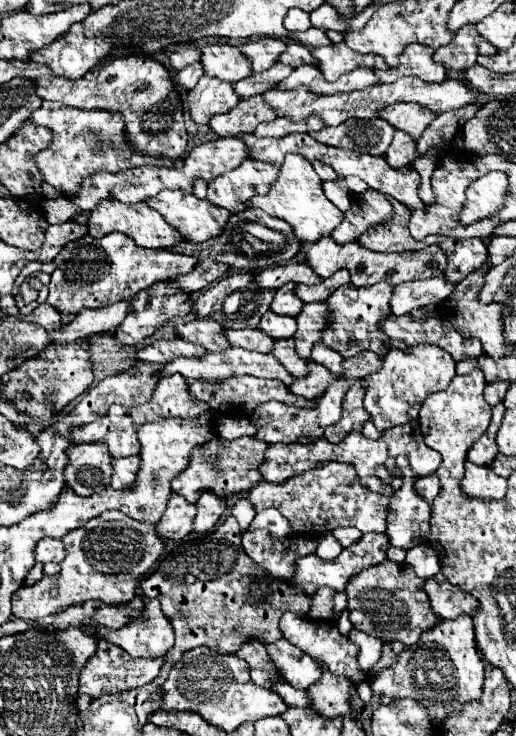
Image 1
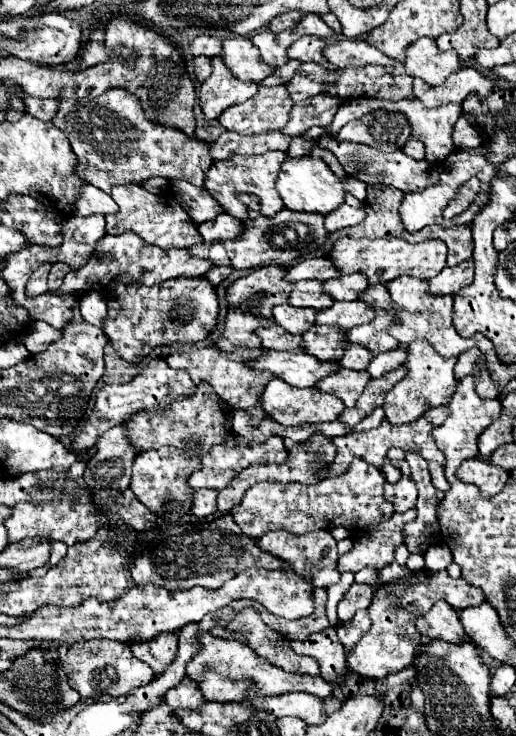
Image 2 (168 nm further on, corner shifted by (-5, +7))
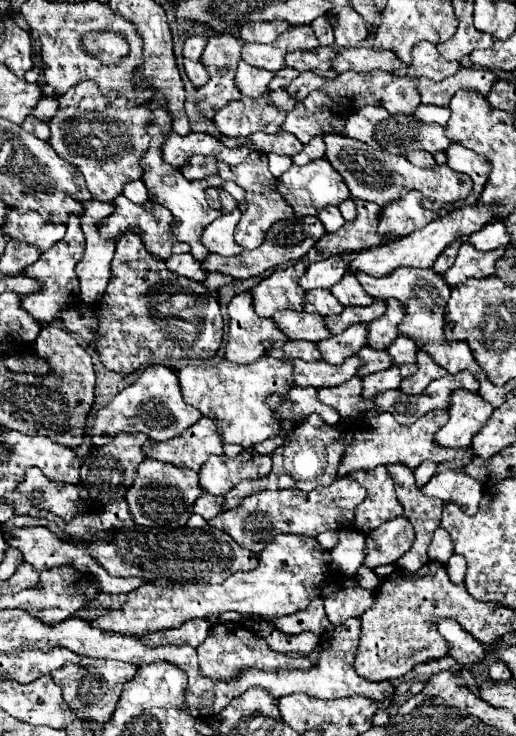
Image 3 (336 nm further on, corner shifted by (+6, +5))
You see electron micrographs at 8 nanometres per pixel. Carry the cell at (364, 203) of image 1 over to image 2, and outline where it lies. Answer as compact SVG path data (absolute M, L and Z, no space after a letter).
M342 204L326 216L326 230L336 232L336 230L342 230L342 228L348 228L348 226L356 226L362 220L364 220L364 208L356 210L348 204Z

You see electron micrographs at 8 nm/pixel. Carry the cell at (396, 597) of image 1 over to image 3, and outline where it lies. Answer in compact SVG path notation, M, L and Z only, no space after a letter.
M435 620L433 622L437 626L437 630L441 632L441 636L447 640L449 644L449 656L455 658L459 664L471 666L471 664L479 664L485 656L485 648L483 644L465 632L455 620Z

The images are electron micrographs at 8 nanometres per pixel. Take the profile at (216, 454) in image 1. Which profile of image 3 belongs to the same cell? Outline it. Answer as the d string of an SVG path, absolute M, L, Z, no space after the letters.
M253 448L243 450L239 456L209 456L199 470L199 484L209 494L225 494L245 478L263 478L271 472L271 456L259 454Z

